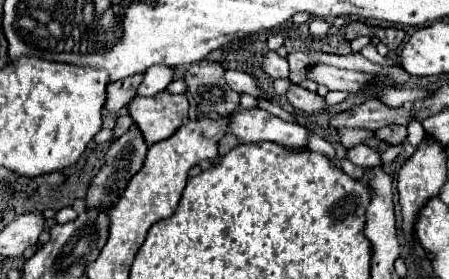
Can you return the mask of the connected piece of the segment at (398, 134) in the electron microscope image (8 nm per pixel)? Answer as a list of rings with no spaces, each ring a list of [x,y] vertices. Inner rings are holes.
[[[392,125],[392,127],[384,127],[384,129],[378,129],[376,135],[386,141],[388,145],[400,145],[404,139],[406,139],[406,129],[402,129],[400,125]]]

